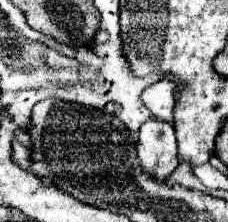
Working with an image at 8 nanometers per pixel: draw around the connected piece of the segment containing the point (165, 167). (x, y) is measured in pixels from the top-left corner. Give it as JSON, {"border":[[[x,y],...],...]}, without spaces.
{"border":[[[159,118],[147,120],[139,130],[137,154],[141,166],[157,180],[165,180],[177,168],[177,142],[171,122]]]}

